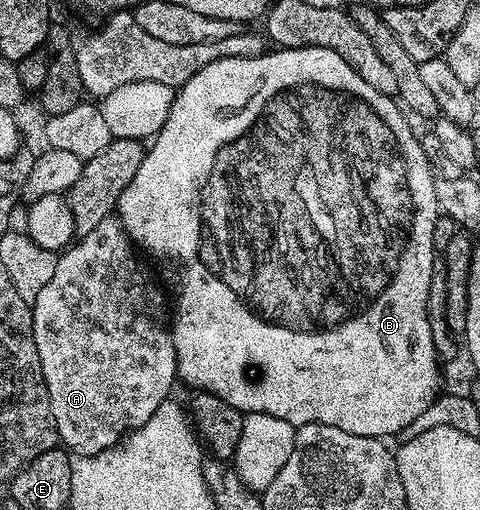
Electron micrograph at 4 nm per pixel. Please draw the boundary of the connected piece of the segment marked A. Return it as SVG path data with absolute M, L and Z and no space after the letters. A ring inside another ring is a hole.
M112 217L101 221L101 225L89 233L85 233L78 241L72 242L57 258L57 269L53 269L53 277L48 281L41 293L37 293L34 303L31 304L33 317L33 337L37 345L37 357L41 361L41 373L45 377L45 385L49 389L49 405L53 409L53 421L57 425L59 442L68 452L76 456L96 455L107 451L110 447L123 442L131 432L145 425L153 413L157 413L157 405L166 399L172 398L175 383L177 384L177 357L169 326L169 303L163 300L163 291L155 284L155 279L143 268L137 250L127 231L118 218Z

